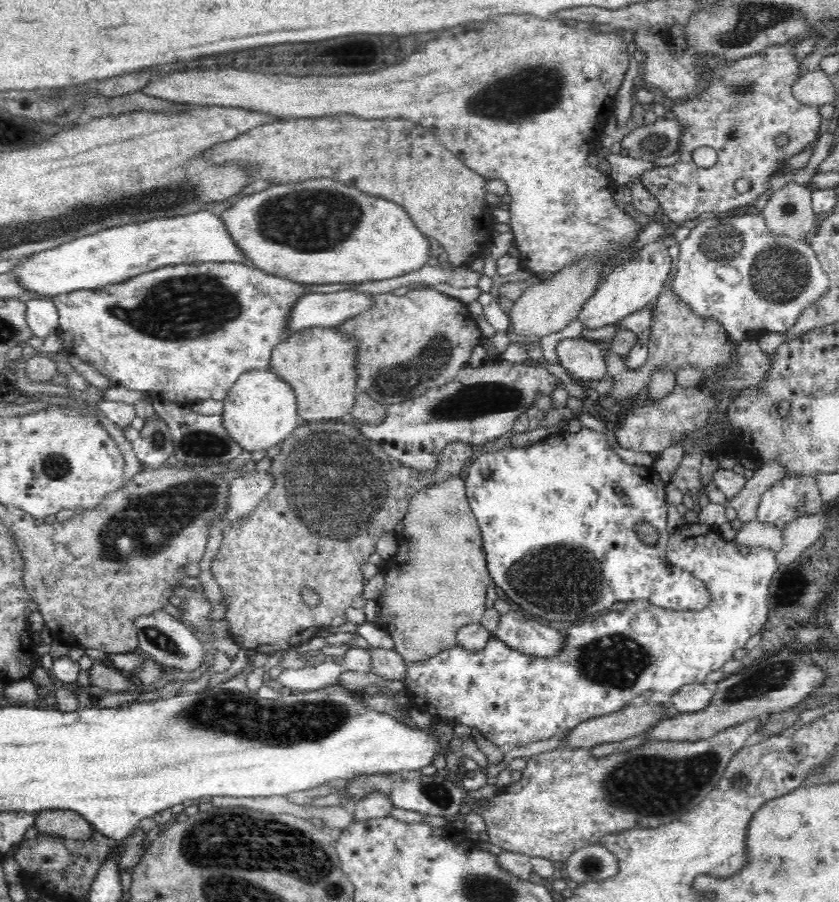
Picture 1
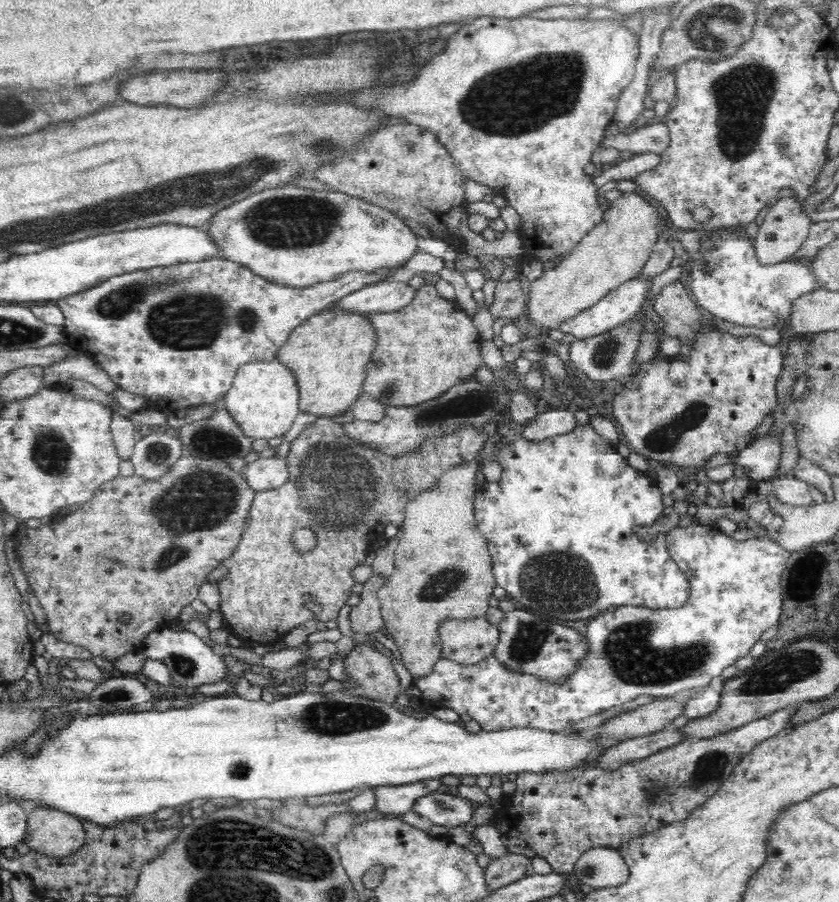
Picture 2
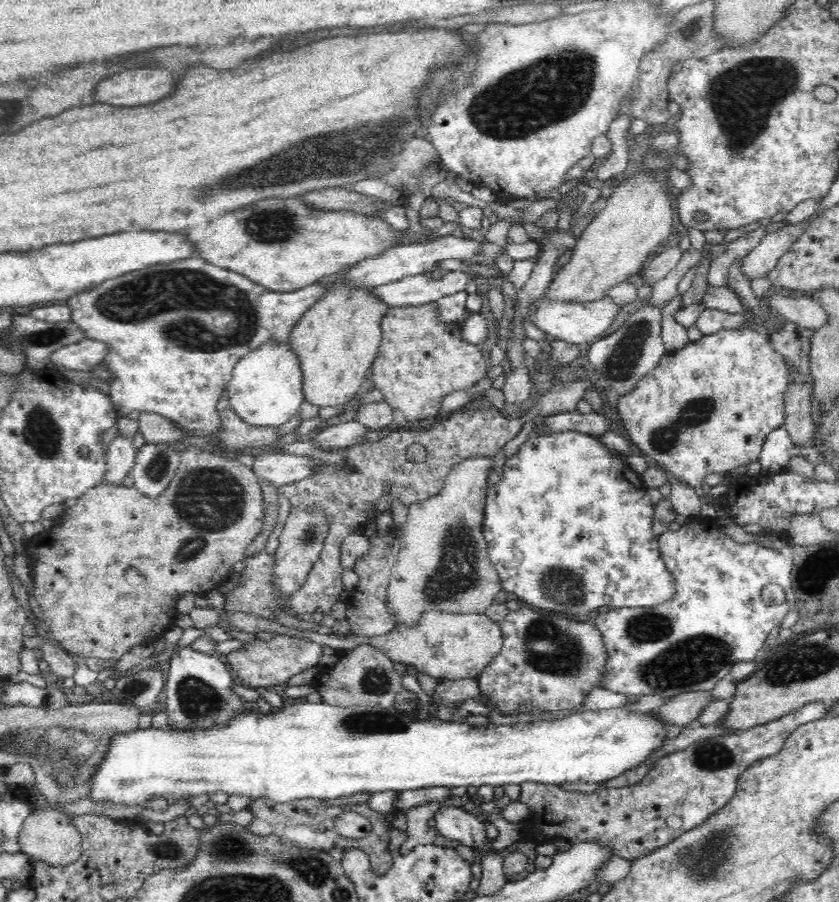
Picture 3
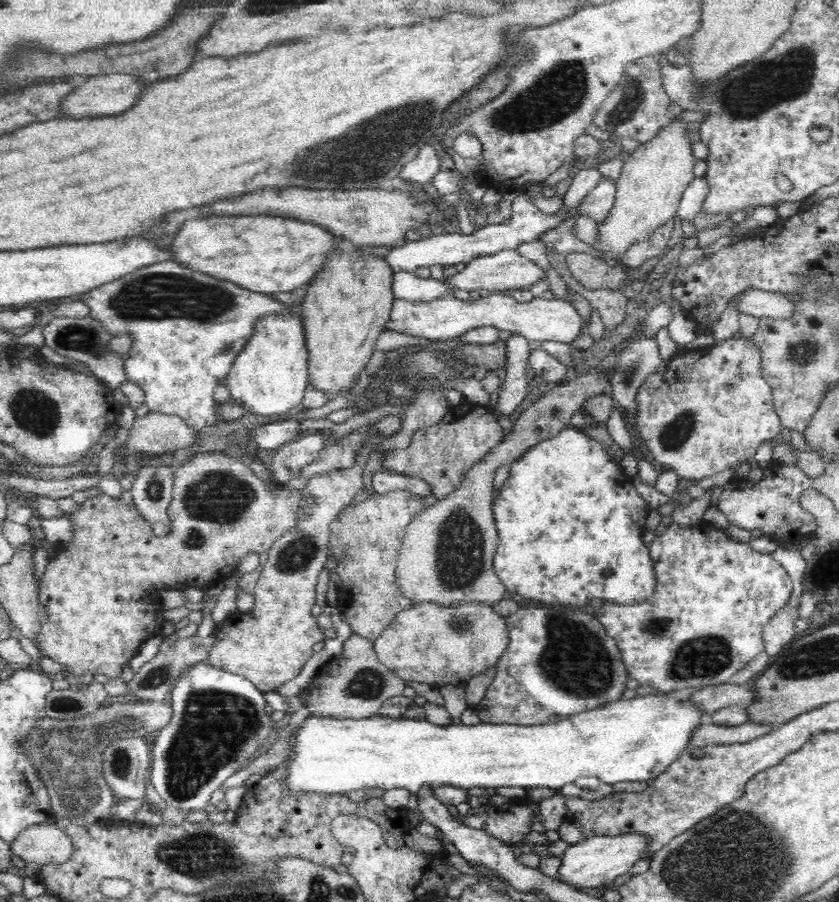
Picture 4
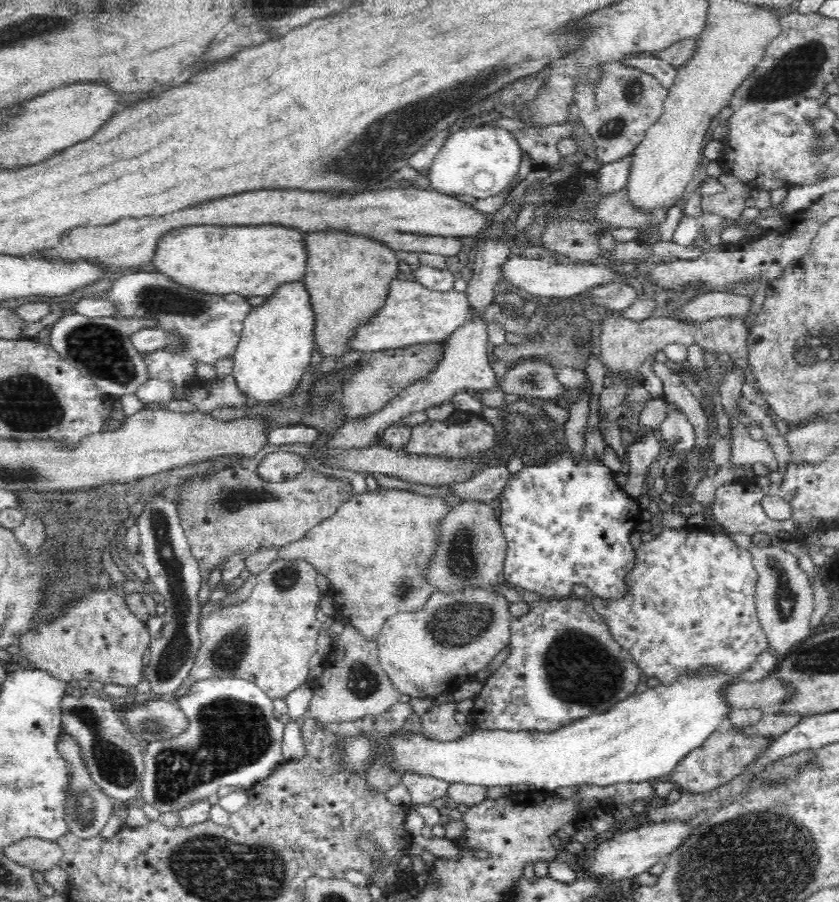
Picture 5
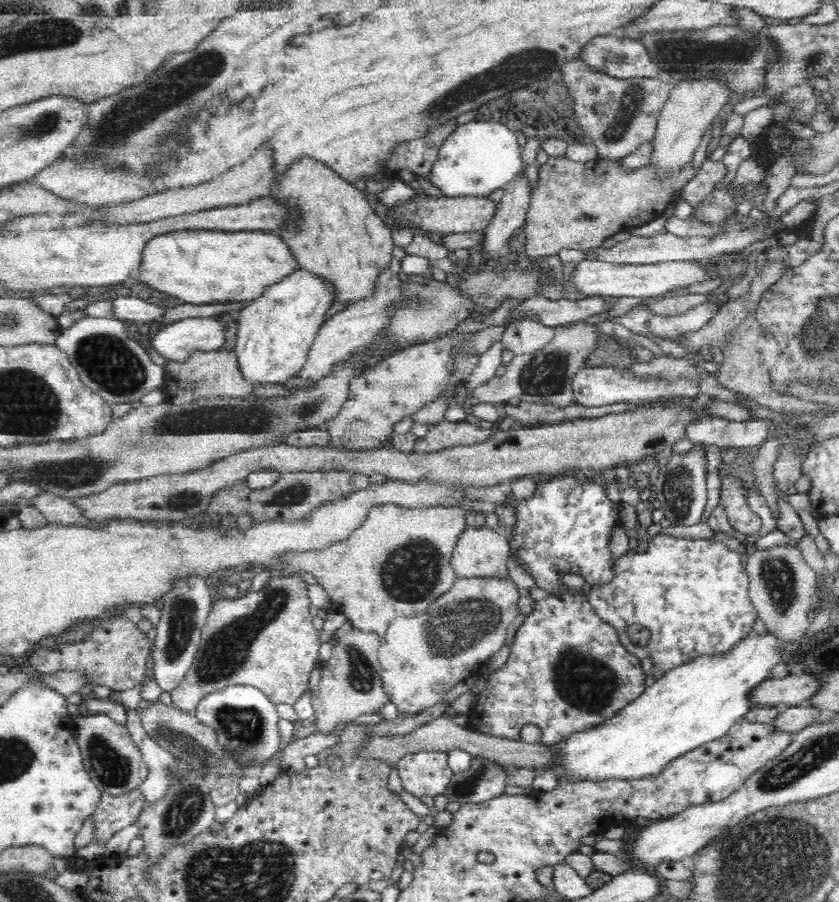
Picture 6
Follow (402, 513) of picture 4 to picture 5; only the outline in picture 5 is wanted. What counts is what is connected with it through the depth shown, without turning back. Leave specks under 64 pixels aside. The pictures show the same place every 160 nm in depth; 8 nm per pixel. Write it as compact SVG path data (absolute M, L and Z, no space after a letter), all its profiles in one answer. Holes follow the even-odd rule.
M385 490L354 494L338 508L336 514L314 526L304 538L282 547L263 549L246 557L246 569L250 574L264 572L277 560L306 560L316 571L324 574L340 598L336 602L338 615L344 625L356 628L367 640L375 641L389 616L401 612L420 610L434 592L433 585L422 578L422 568L434 558L438 538L438 522L452 510L452 506L438 496L421 496L412 491Z

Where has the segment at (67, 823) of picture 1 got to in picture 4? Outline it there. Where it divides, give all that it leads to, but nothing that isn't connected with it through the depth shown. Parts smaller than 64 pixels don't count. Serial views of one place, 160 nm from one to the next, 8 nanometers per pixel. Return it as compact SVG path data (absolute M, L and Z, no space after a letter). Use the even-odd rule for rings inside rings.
M37 824L25 828L20 835L11 843L11 852L20 856L26 863L36 862L37 865L62 864L70 860L70 856L74 854L74 843L70 840L70 835L66 831L58 827L57 824Z

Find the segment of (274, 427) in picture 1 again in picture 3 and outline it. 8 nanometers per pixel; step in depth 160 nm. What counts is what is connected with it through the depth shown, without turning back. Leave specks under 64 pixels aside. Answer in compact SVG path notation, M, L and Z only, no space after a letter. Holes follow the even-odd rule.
M267 341L239 359L225 393L228 393L229 407L248 424L280 426L288 422L298 414L304 402L303 374L297 353L289 347L288 341Z

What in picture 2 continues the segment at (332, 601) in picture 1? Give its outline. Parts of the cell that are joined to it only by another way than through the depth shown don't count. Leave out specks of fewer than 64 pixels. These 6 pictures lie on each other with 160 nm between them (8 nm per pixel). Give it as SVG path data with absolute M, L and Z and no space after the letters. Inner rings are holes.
M318 417L291 442L285 456L289 465L288 482L256 494L250 508L249 523L237 550L220 564L228 569L226 577L218 583L221 598L219 611L226 623L224 628L242 642L272 645L309 620L326 623L337 619L342 606L358 588L352 570L365 563L373 544L383 537L386 525L393 524L400 528L405 520L406 504L432 490L451 468L474 460L487 438L482 429L464 426L454 432L428 436L420 442L415 452L388 456L375 447L348 437L346 431L342 430L342 424L336 423L331 417ZM296 529L312 529L317 534L318 546L308 555L299 555L290 545ZM305 596L314 596L324 610L319 615L306 610L302 606Z

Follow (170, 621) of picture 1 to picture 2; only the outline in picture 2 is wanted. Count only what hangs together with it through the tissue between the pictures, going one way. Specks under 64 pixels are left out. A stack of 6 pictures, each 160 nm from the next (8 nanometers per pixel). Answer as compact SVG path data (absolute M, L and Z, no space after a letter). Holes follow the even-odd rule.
M168 626L166 632L150 632L150 635L146 635L143 653L147 658L160 660L168 667L172 684L176 686L180 694L188 696L190 702L203 697L199 695L195 686L218 682L228 672L225 662L202 638L198 638L196 634L188 630L173 630L173 626Z

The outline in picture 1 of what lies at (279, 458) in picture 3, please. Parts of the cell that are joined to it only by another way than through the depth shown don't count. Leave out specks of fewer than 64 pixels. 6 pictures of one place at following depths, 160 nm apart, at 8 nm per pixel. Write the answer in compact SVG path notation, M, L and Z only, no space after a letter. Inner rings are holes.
M252 470L237 477L230 484L229 511L226 512L224 523L230 525L231 522L240 521L243 517L248 517L262 498L274 488L273 475L266 471Z

